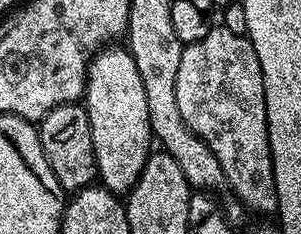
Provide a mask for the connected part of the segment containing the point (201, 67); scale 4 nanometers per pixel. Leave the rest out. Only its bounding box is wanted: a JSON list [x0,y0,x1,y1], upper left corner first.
[177,25,279,212]

